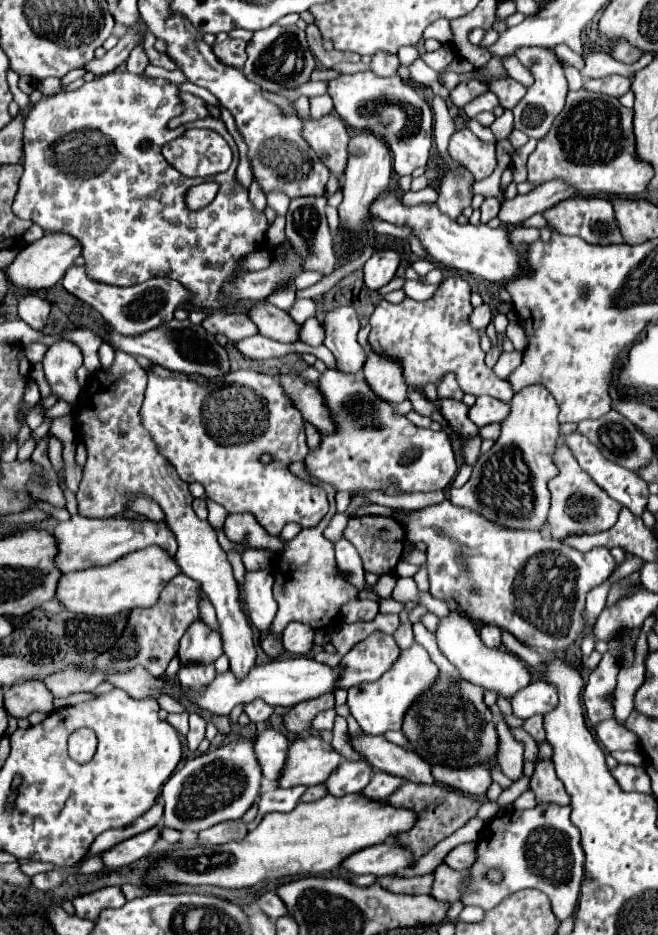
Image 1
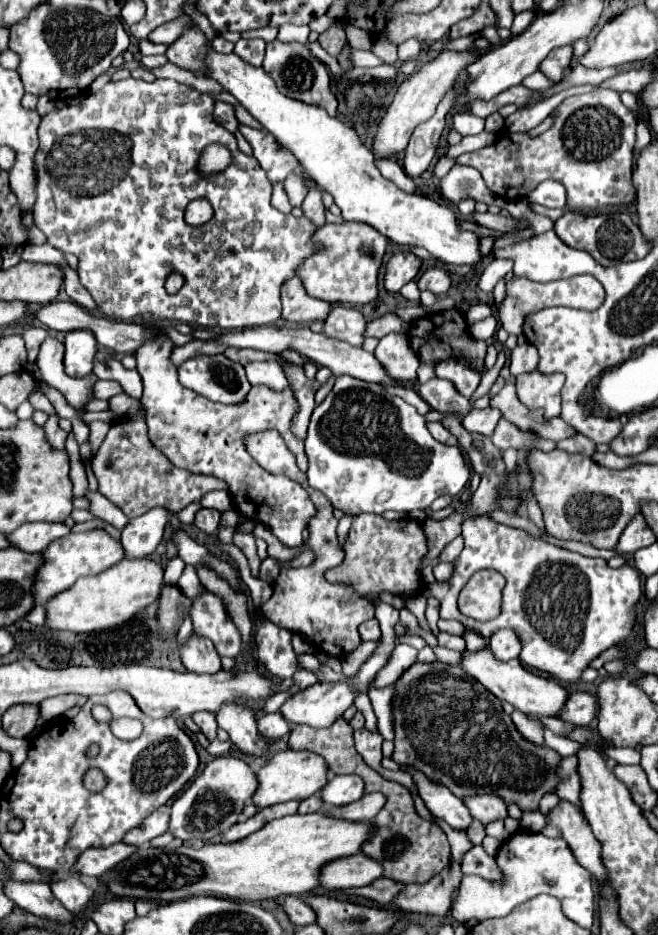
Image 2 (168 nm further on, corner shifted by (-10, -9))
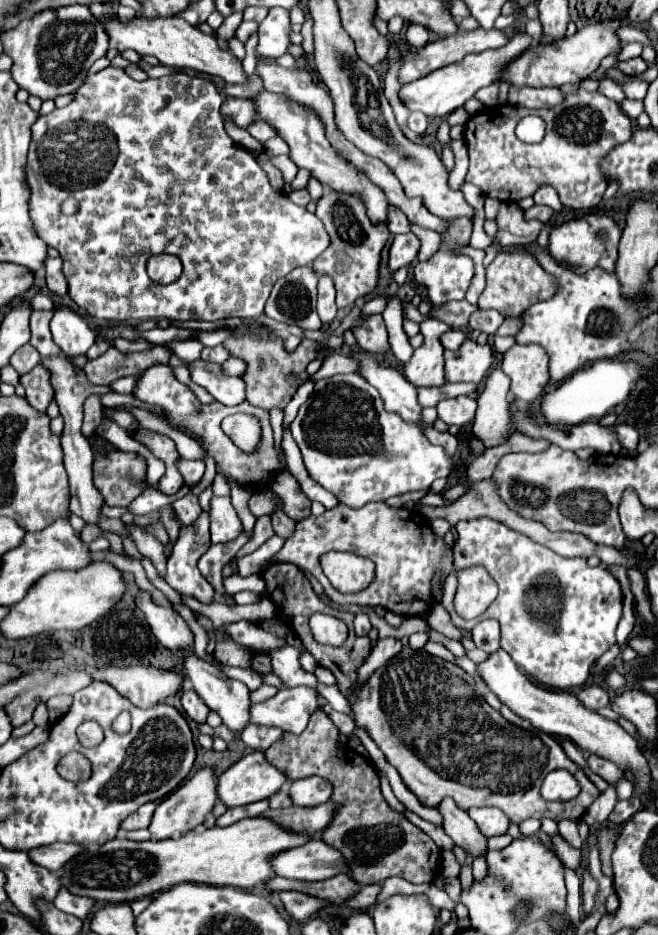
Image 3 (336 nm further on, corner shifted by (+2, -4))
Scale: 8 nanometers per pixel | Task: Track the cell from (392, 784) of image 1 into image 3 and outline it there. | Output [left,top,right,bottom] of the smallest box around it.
[265,802,335,834]

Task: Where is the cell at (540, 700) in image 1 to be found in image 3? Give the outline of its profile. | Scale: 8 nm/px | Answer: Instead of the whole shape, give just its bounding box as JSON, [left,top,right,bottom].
[577,686,609,712]

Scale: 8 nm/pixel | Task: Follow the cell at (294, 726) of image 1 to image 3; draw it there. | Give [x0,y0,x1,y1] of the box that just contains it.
[265,708,441,884]

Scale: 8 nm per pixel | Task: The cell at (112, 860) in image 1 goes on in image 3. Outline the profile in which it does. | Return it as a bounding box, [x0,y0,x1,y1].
[29,842,85,872]

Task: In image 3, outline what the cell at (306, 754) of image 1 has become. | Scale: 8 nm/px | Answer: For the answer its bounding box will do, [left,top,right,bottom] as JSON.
[217,750,289,806]

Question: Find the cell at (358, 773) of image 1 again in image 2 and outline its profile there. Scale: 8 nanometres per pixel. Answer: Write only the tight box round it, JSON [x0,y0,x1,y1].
[319,775,363,805]

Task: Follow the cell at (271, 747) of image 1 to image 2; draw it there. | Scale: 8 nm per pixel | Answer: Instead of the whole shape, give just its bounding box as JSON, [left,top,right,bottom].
[217,703,269,755]

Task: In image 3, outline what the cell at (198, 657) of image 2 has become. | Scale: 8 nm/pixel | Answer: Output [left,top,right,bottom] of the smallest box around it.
[137,592,195,652]

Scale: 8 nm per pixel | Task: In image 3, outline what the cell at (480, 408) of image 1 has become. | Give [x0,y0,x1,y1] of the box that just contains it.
[437,396,477,428]

